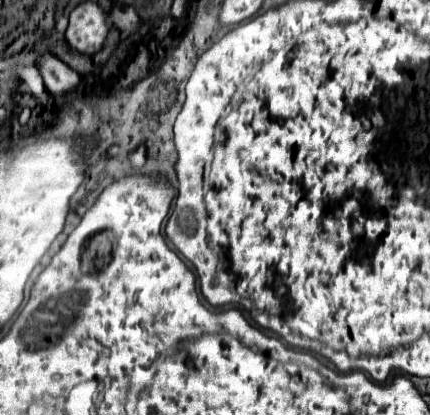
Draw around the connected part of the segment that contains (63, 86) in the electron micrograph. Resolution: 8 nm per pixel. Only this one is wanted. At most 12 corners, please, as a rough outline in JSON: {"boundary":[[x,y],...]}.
{"boundary":[[43,53],[35,65],[51,95],[77,89],[79,75]]}

